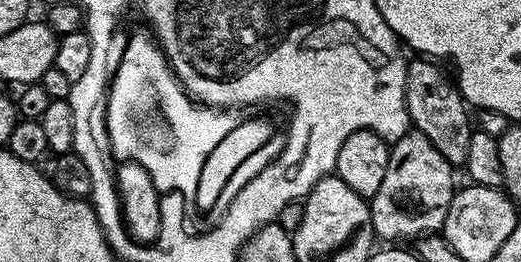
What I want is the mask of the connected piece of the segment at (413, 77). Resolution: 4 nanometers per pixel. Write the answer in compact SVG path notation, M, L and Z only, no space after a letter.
M412 59L407 62L406 95L404 102L408 108L408 120L414 126L415 132L426 135L434 147L438 147L438 155L449 161L453 167L463 166L466 151L470 151L470 139L474 132L474 121L468 118L469 106L460 94L460 86L455 84L451 76L444 74L443 64L432 59Z

